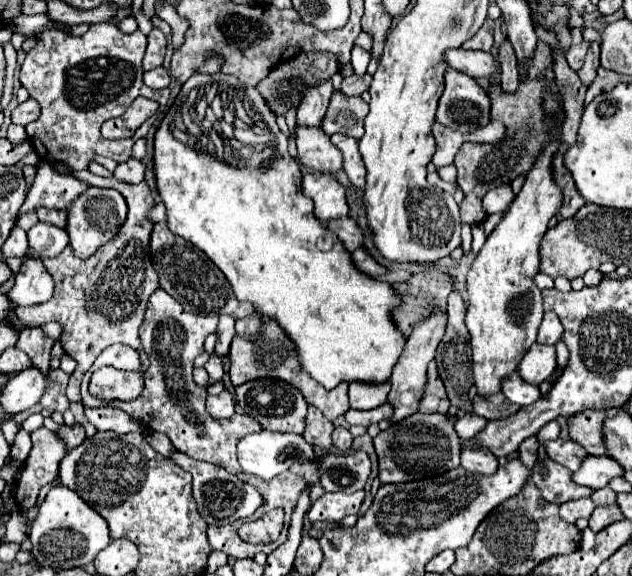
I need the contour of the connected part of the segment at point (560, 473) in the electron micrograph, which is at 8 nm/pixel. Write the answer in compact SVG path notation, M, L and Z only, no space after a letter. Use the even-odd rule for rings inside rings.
M544 459L542 463L536 463L530 479L536 483L542 497L550 503L556 503L556 505L592 495L592 489L576 485L572 481L572 473L568 469L564 469L562 465L556 465L552 459ZM542 469L546 469L548 473L542 475Z

